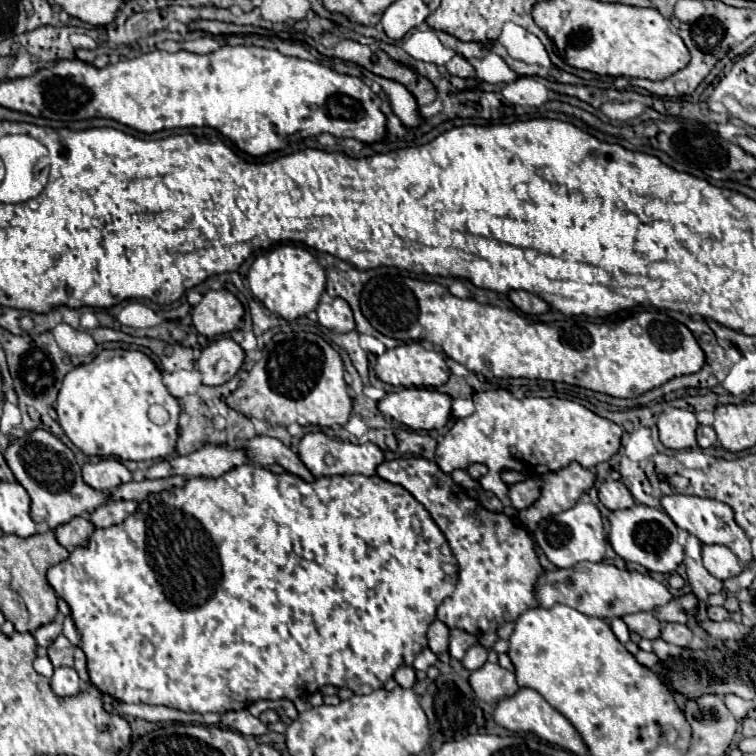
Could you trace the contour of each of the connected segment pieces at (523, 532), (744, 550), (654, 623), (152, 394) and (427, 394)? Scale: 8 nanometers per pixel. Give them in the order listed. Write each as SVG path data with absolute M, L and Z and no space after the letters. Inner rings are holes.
M395 458L391 462L383 462L377 466L377 476L403 486L413 494L415 500L419 500L431 514L431 518L437 522L441 532L447 536L451 550L457 556L459 562L459 582L455 592L443 600L443 604L437 608L437 618L445 622L449 628L459 628L469 634L481 634L481 632L495 632L505 622L515 622L527 608L539 606L535 588L537 580L543 572L537 552L535 552L535 540L531 532L523 526L519 526L517 518L509 518L503 512L491 512L485 506L481 506L475 498L469 498L467 492L453 482L453 478L439 470L439 466L425 458Z
M673 494L673 496L665 496L661 500L663 510L669 514L669 518L683 530L687 530L689 534L697 536L703 544L721 544L727 546L739 560L739 564L745 568L753 556L751 556L751 546L749 546L749 538L745 536L745 532L737 526L737 522L733 520L733 510L731 506L727 506L725 502L713 500L713 498L699 498L699 496L685 496L685 494Z
M637 612L635 616L625 616L623 620L629 626L629 630L637 632L641 638L655 640L661 636L661 624L651 612Z
M101 350L89 364L75 366L63 378L61 390L58 392L57 422L63 428L65 436L87 456L97 458L121 458L121 460L157 460L167 458L175 452L177 436L179 436L179 400L173 398L163 384L163 376L153 364L153 360L139 350ZM151 404L161 404L169 408L171 420L165 426L157 426L149 420L147 410Z
M401 388L379 400L377 408L411 430L435 430L447 424L451 398L429 388Z

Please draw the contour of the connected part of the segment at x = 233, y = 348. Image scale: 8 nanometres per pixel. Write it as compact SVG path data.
M229 336L213 340L197 360L197 368L203 376L205 386L221 386L231 380L241 368L245 352Z

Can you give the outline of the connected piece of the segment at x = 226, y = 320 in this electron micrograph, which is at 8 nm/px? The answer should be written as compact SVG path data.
M207 292L193 308L193 326L205 338L215 338L237 328L243 318L243 304L229 292Z

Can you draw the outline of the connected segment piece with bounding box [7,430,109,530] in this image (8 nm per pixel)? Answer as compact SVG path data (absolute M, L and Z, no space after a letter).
M33 430L21 438L15 438L7 448L7 464L17 482L31 496L31 518L35 522L45 522L51 530L67 524L75 516L91 514L109 500L107 492L99 492L83 482L81 468L75 462L73 452L59 438L45 430Z

